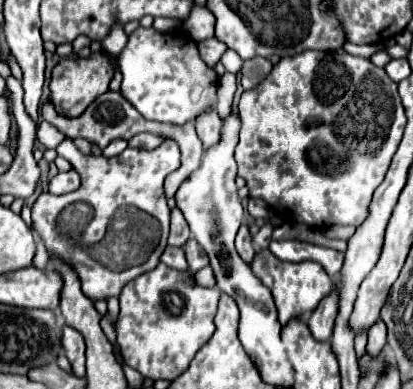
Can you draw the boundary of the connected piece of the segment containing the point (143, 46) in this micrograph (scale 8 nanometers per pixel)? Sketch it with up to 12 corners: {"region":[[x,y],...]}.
{"region":[[139,26],[117,56],[145,120],[183,126],[217,104],[193,38]]}

